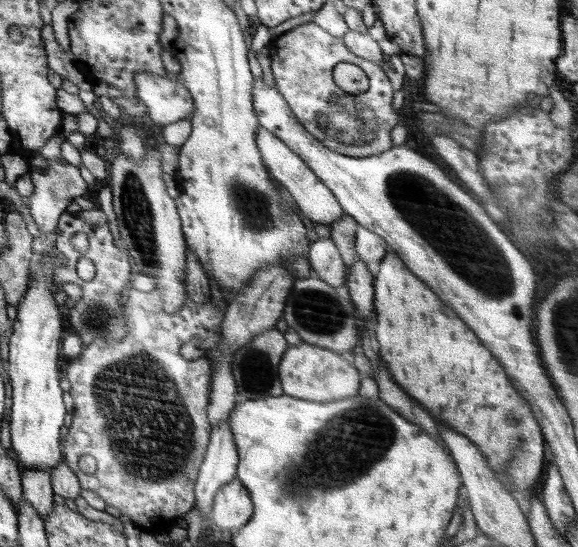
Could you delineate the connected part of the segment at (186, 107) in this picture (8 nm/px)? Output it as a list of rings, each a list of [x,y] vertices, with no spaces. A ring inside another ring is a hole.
[[[144,70],[138,72],[136,76],[138,83],[138,93],[149,107],[149,113],[156,124],[169,126],[194,113],[194,101],[190,89],[179,80],[173,81],[167,76],[156,74],[152,71]]]

